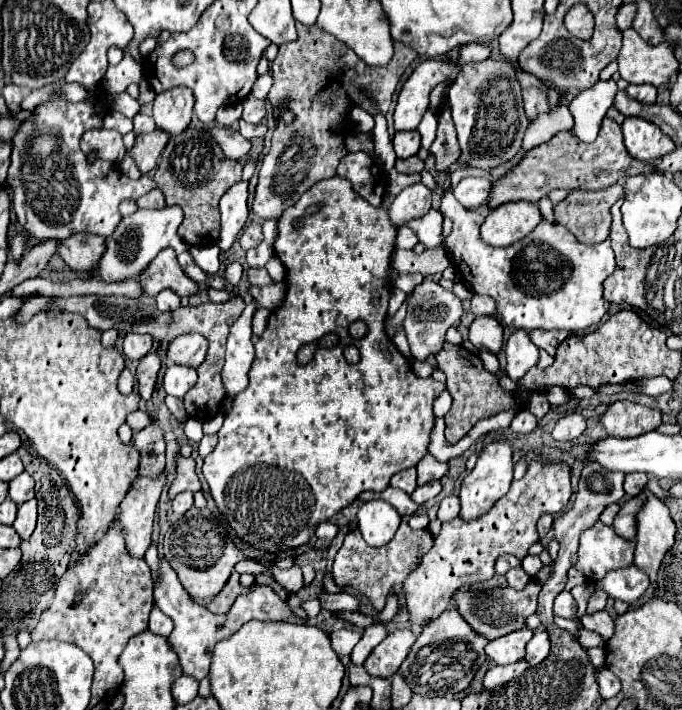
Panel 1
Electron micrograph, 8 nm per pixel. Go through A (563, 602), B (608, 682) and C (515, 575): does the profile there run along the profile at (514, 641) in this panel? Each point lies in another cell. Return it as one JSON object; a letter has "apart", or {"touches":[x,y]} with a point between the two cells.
{"A":"apart","B":"apart","C":"apart"}

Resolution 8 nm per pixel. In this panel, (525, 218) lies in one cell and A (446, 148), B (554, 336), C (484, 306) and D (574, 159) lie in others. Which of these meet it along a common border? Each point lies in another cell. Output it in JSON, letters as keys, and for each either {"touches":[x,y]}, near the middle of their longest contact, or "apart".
{"A":"apart","B":"apart","C":"apart","D":{"touches":[513,201]}}

